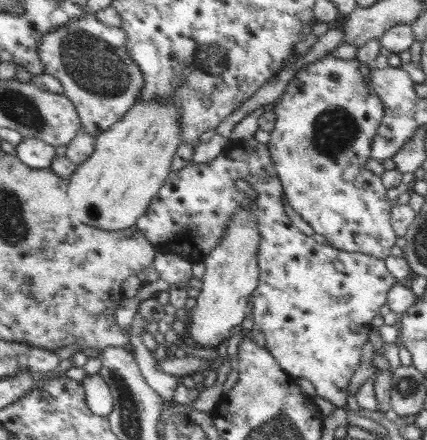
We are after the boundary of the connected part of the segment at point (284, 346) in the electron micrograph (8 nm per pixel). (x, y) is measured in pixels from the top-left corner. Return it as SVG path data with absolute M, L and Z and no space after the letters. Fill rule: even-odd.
M255 139L231 141L231 145L225 147L219 155L215 155L211 161L207 161L207 163L189 161L185 167L181 167L181 169L177 169L177 171L171 171L171 175L167 177L167 185L163 185L163 189L159 191L159 195L153 199L149 213L143 215L143 217L139 219L137 229L139 229L143 235L147 235L147 239L155 245L157 253L163 253L163 255L177 255L177 257L181 257L181 259L185 259L185 261L189 261L189 263L193 265L193 263L197 263L197 261L203 263L205 257L207 257L207 253L211 253L217 245L221 245L221 241L223 241L223 237L225 237L229 225L233 223L233 219L237 217L239 211L247 211L249 215L253 215L253 219L255 219L255 231L257 231L257 235L259 235L259 243L257 243L257 269L259 269L259 273L257 273L257 287L255 287L255 291L253 291L253 295L251 295L251 299L249 299L249 307L251 307L249 313L251 313L253 327L259 329L259 331L265 335L265 339L267 339L267 341L265 341L265 349L275 357L277 365L289 375L289 379L295 381L297 377L303 377L303 379L311 381L311 385L315 387L315 393L317 393L319 397L325 397L327 401L335 403L337 409L341 409L341 407L345 407L345 395L347 395L347 387L349 387L349 377L351 377L351 373L353 373L353 371L357 369L357 365L359 365L361 345L363 345L363 341L369 339L369 333L371 333L371 325L369 325L369 323L371 323L371 319L373 319L375 315L379 315L379 307L387 303L387 291L389 291L391 285L395 285L397 281L395 281L395 279L391 277L391 273L387 271L387 265L385 265L383 259L371 257L371 255L365 255L365 253L347 253L347 251L335 249L335 247L331 247L331 245L319 245L319 243L315 243L311 237L307 237L307 235L303 235L301 231L297 231L297 229L291 225L291 221L287 219L285 211L283 211L283 197L285 197L285 193L283 193L281 181L279 181L277 175L275 175L275 167L273 167L271 155L269 155L269 151L267 151L267 145L257 143ZM237 179L247 181L247 183L255 189L255 193L257 193L257 199L255 199L255 201L249 201L247 195L239 193L239 191L233 187L233 183L235 183Z

